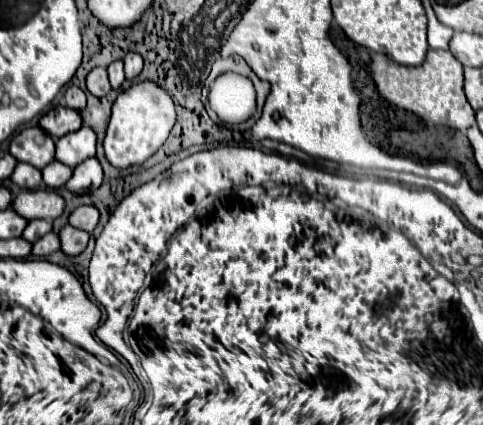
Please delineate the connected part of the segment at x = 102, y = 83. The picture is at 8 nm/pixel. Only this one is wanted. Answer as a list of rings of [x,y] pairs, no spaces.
[[[95,67],[87,75],[87,91],[93,93],[95,97],[103,97],[103,95],[107,95],[111,91],[111,83],[109,83],[105,67]]]

